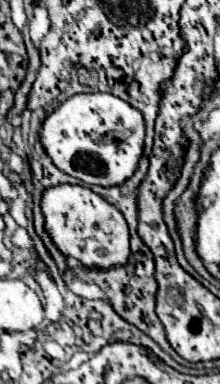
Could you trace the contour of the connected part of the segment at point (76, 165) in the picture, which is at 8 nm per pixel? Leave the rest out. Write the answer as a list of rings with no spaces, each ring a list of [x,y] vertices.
[[[111,93],[73,95],[45,119],[41,143],[51,161],[71,177],[89,185],[115,187],[139,167],[145,147],[145,123],[135,107]]]

